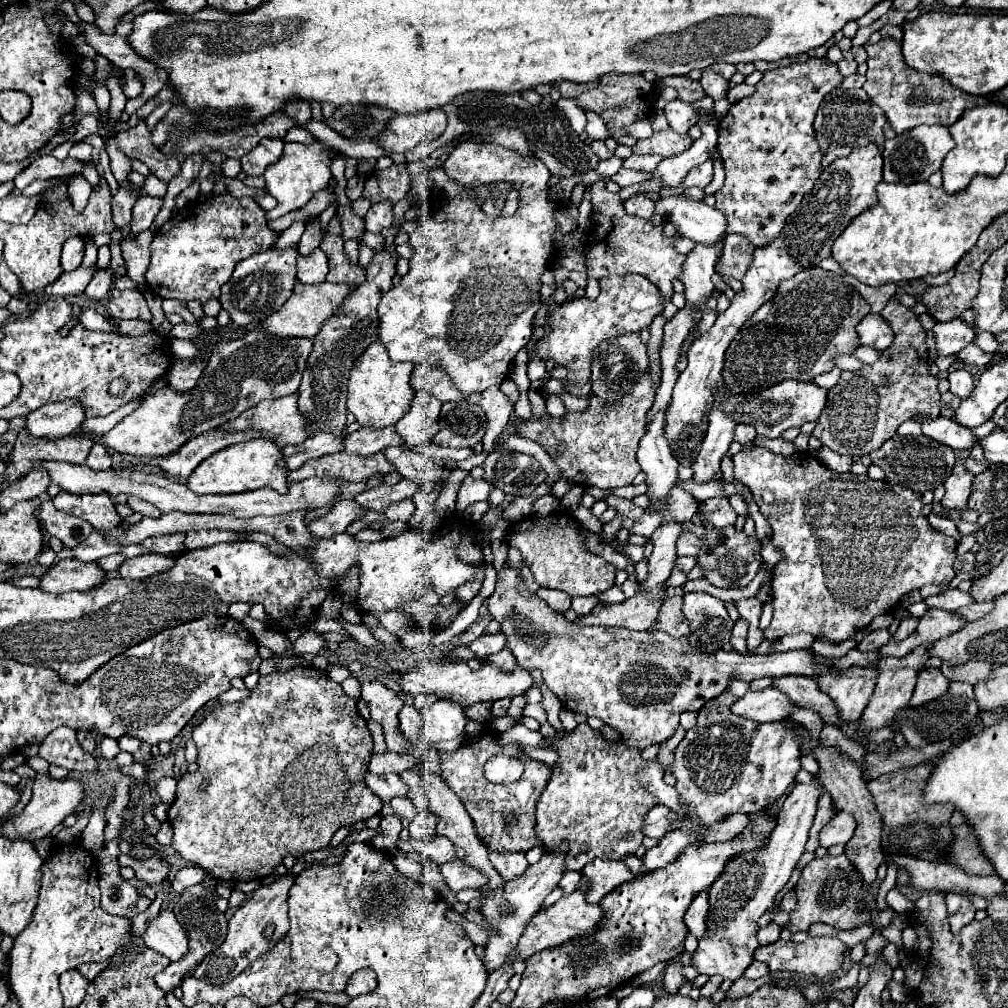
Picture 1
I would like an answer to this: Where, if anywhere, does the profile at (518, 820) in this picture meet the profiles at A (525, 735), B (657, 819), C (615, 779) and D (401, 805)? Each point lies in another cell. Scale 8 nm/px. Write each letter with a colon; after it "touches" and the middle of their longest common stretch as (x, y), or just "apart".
A: touches (504, 744)
B: apart
C: touches (535, 809)
D: apart

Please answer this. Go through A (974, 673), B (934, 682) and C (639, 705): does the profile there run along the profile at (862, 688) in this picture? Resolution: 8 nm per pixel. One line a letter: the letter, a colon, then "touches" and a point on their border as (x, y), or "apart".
A: apart
B: apart
C: touches (842, 670)

